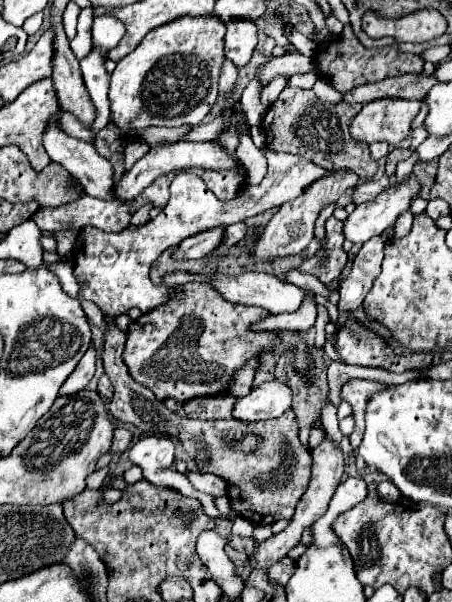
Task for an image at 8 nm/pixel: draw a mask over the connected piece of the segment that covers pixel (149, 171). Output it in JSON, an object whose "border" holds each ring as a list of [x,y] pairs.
{"border":[[[205,141],[205,143],[175,143],[175,145],[165,145],[165,147],[151,147],[151,151],[141,157],[125,175],[119,183],[115,183],[115,193],[123,199],[127,197],[129,199],[135,199],[145,187],[149,187],[157,177],[161,175],[167,175],[175,169],[187,169],[187,167],[203,167],[203,169],[215,169],[215,171],[221,171],[221,169],[241,169],[241,167],[235,167],[235,161],[227,155],[227,151],[215,143],[215,141]]]}

